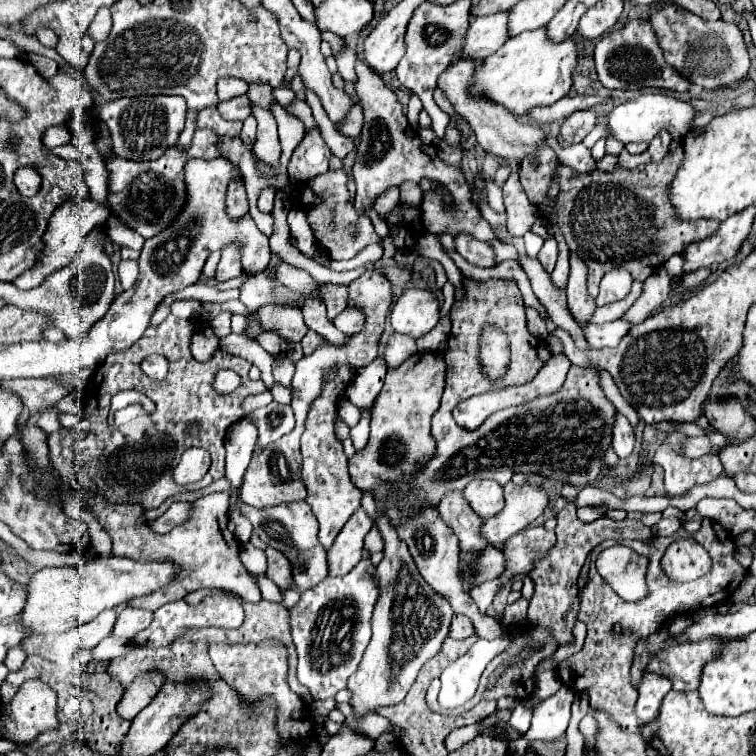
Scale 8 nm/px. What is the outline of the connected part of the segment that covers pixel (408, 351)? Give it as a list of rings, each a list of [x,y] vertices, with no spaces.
[[[395,333],[387,344],[385,362],[389,368],[396,368],[415,353],[417,353],[416,340],[410,336]]]

